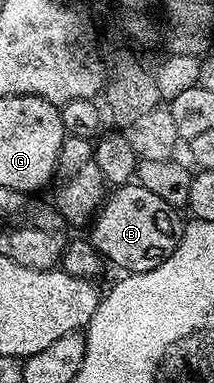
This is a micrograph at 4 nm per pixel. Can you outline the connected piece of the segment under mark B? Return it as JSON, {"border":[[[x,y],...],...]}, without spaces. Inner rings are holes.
{"border":[[[136,181],[115,187],[106,196],[102,208],[89,224],[88,238],[107,264],[115,263],[126,273],[156,269],[176,249],[180,223],[174,220],[175,208],[169,207],[156,193],[144,189]]]}

